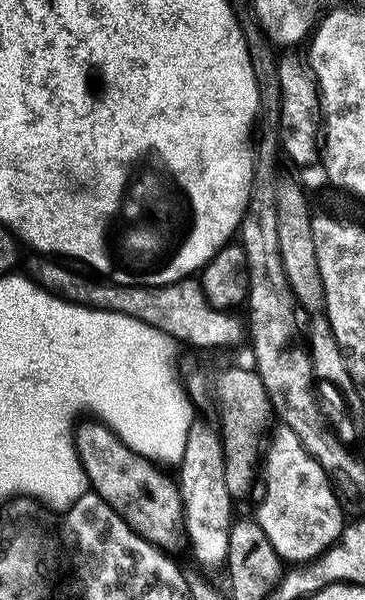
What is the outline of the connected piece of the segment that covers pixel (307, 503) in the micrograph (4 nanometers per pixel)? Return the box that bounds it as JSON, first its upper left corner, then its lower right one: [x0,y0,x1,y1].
[255,426,347,566]

